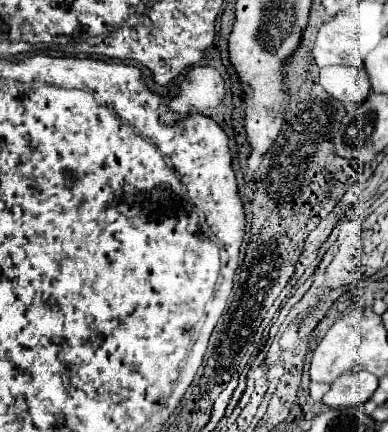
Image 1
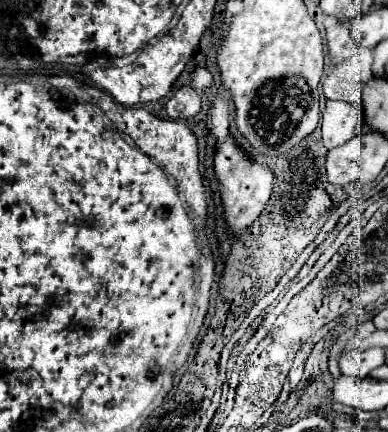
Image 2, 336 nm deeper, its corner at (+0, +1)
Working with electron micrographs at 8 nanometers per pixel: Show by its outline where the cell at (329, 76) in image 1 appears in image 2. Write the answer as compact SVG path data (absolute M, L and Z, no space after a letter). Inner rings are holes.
M326 101L326 109L322 111L322 139L326 149L338 147L352 139L360 125L360 109L354 103L344 101Z

